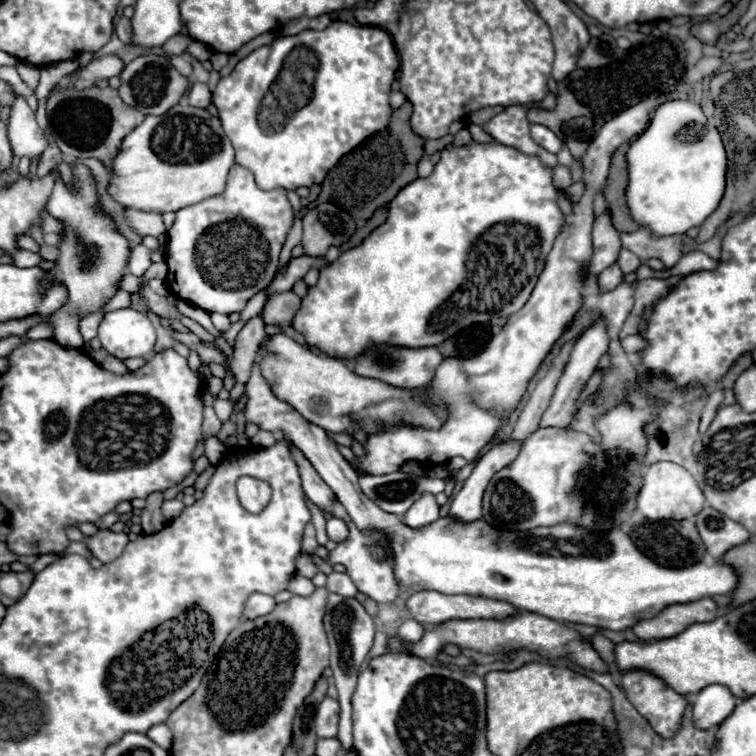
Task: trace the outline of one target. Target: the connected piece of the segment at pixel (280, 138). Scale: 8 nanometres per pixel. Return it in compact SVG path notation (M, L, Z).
M337 20L325 30L319 30L317 36L313 30L305 30L299 36L283 36L277 38L275 44L251 52L229 76L219 80L213 92L213 104L219 110L223 130L235 148L235 162L255 174L259 188L309 188L321 184L341 156L389 126L389 94L397 68L399 58L395 46L383 28L353 26Z

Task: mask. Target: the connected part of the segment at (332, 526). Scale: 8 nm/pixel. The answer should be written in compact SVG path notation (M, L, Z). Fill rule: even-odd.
M329 518L327 520L327 536L329 536L329 540L333 540L333 542L341 542L341 540L345 540L347 538L347 526L343 524L343 520L339 520L339 518Z

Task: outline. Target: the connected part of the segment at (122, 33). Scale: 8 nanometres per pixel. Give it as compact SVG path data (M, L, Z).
M125 16L117 18L117 20L115 20L115 32L117 32L117 36L119 36L123 42L131 40L131 22L129 22Z

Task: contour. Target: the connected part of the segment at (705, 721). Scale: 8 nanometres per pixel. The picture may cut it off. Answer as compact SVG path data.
M711 684L697 694L693 702L693 722L697 728L719 726L735 708L737 698L723 684Z

